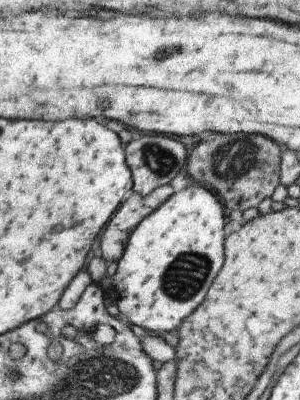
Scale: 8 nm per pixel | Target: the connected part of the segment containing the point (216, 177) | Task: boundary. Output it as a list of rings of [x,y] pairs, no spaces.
[[[209,133],[209,137],[199,141],[186,156],[185,168],[193,181],[197,181],[221,199],[227,212],[238,209],[243,212],[249,207],[258,207],[263,199],[271,197],[280,184],[283,151],[284,147],[263,135]]]

